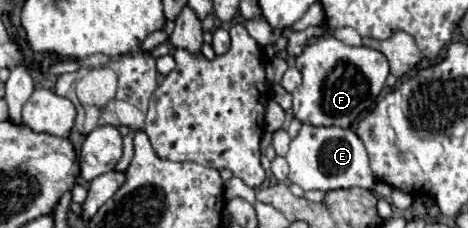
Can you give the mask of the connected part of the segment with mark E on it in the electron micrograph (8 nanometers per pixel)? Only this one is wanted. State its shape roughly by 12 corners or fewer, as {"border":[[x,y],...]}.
{"border":[[302,125],[286,161],[304,191],[372,189],[352,129]]}

